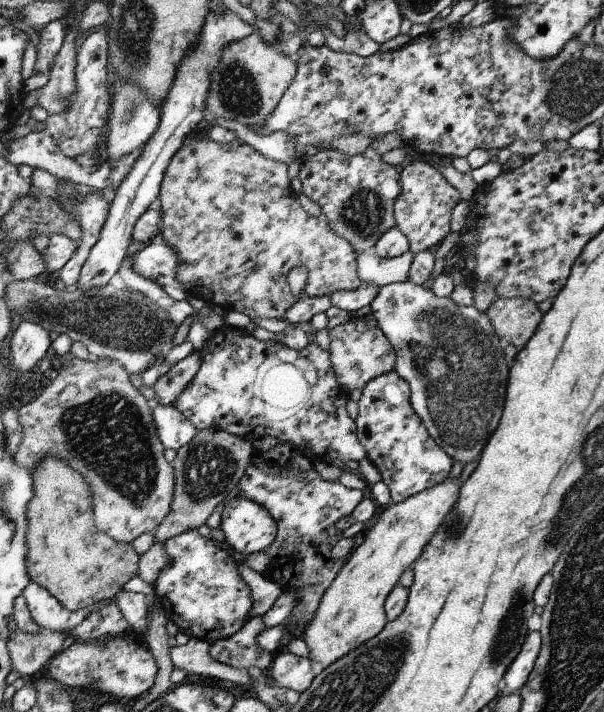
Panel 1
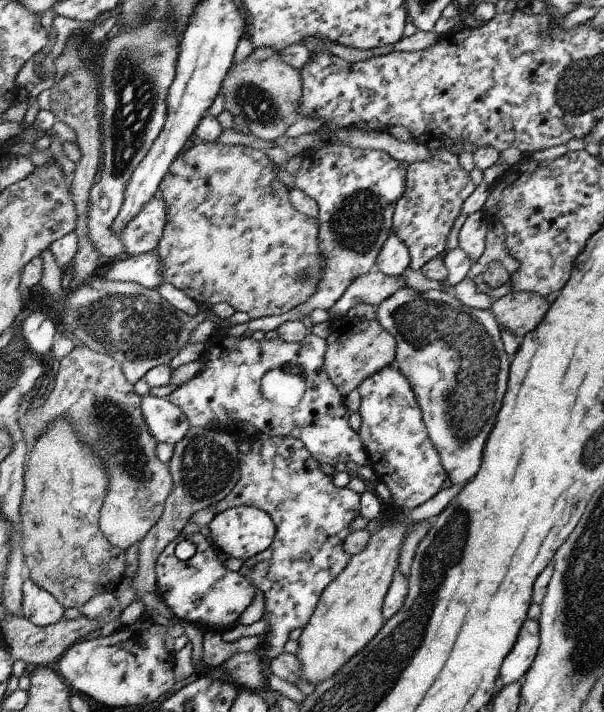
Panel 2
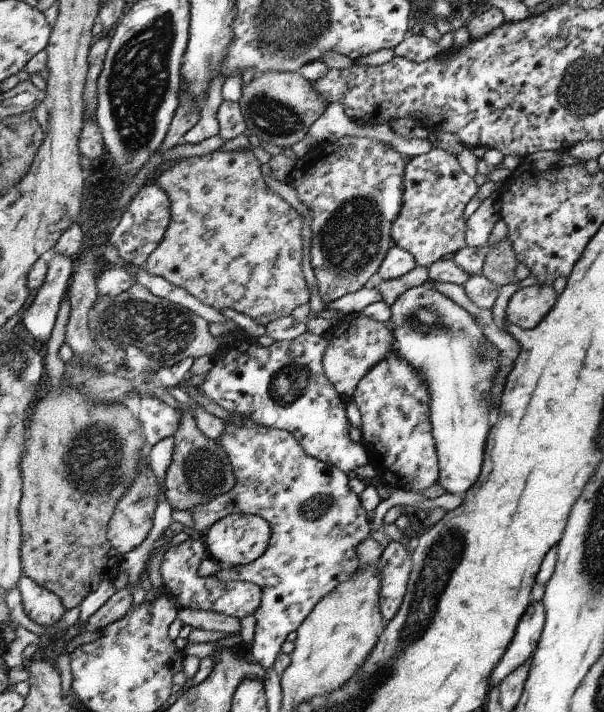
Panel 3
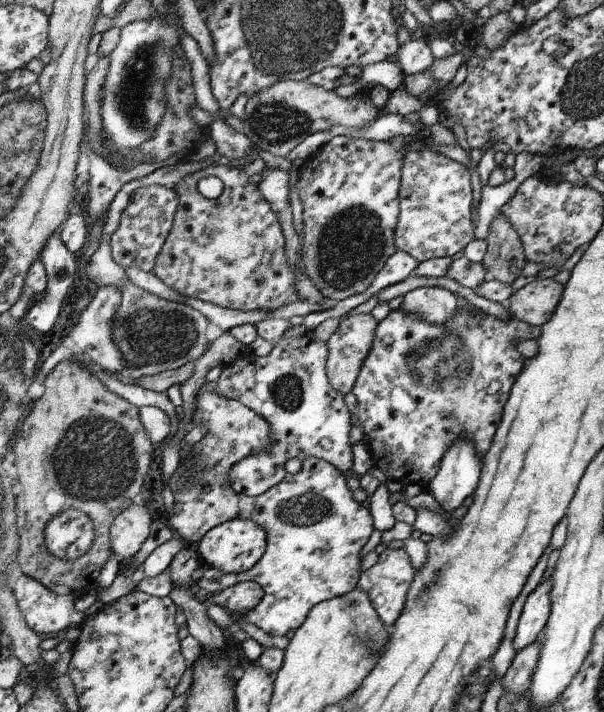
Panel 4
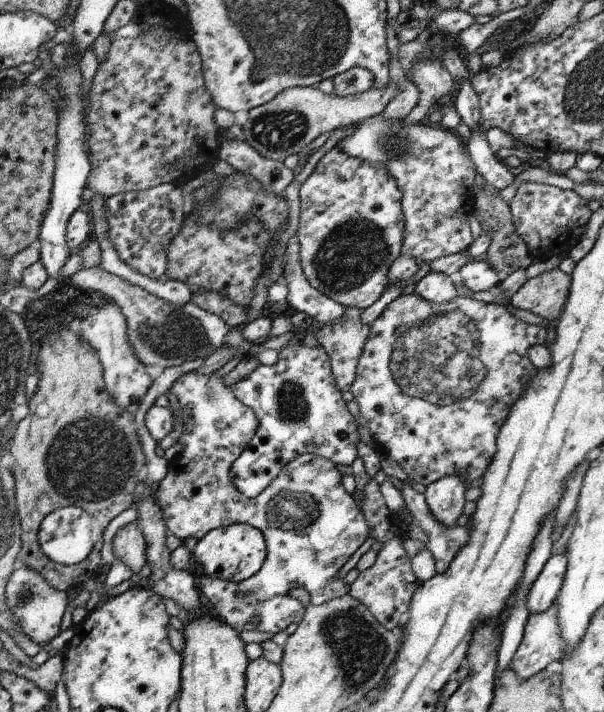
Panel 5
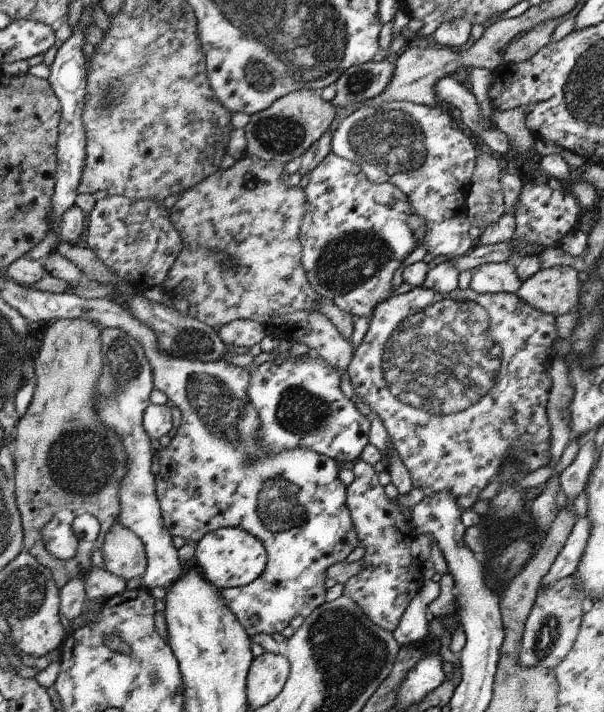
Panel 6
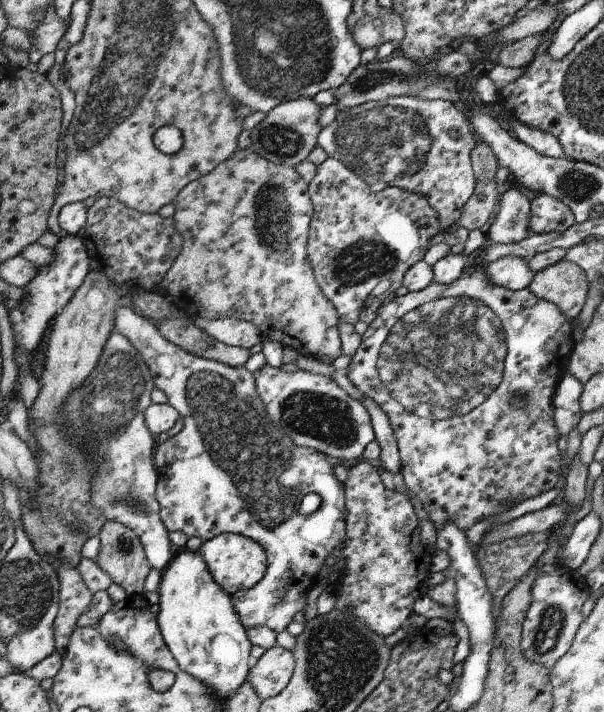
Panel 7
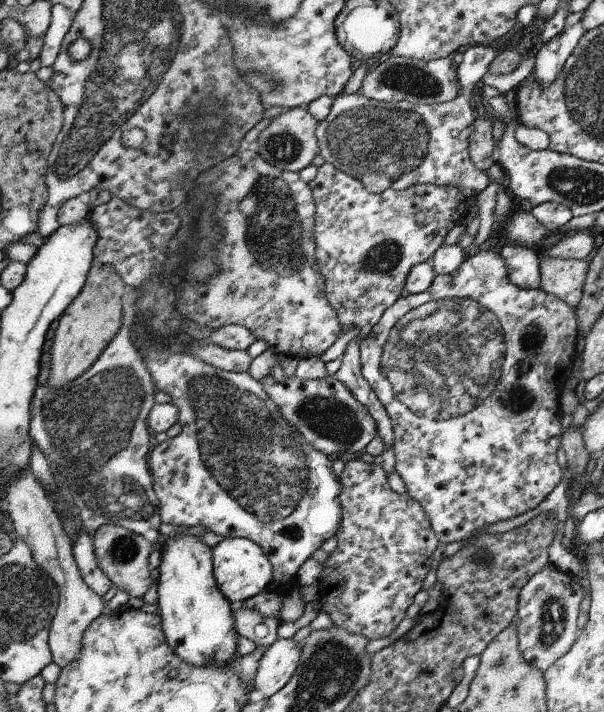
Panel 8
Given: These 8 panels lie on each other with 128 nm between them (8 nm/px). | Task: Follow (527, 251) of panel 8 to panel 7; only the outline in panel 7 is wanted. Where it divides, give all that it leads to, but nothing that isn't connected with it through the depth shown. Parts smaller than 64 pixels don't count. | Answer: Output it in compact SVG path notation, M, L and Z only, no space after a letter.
M506 256L488 263L484 270L494 286L502 286L512 291L526 289L535 276L528 268L528 261L516 256Z

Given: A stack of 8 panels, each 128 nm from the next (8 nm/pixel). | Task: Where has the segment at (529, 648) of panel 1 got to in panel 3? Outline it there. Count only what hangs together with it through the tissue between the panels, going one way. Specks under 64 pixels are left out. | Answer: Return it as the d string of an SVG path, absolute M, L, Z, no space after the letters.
M542 601L533 602L519 620L512 642L503 654L502 660L496 663L496 668L489 678L490 686L497 686L501 680L524 661L530 661L530 656L537 647L545 623L546 613Z

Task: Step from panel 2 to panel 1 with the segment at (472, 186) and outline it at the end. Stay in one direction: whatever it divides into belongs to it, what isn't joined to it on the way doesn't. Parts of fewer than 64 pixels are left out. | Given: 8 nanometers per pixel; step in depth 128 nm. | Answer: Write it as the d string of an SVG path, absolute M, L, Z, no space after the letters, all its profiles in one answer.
M412 160L400 167L401 191L394 203L395 226L398 227L409 240L409 251L414 255L425 250L435 250L450 233L450 215L456 204L461 202L460 193L442 175L434 165L426 160Z

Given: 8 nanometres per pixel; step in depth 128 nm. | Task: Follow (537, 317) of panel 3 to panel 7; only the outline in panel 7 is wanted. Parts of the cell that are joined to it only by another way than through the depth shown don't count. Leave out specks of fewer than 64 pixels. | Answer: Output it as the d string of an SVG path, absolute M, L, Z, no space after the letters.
M563 259L536 273L528 290L538 299L558 306L562 315L572 320L584 309L588 280L578 264Z

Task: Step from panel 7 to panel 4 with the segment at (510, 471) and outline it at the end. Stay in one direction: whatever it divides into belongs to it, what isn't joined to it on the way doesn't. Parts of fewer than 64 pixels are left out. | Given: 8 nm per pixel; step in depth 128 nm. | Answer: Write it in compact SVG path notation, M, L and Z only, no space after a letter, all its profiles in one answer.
M400 307L391 310L386 318L378 321L372 348L370 348L370 352L366 355L366 358L364 358L358 378L351 390L357 400L353 416L355 417L355 421L362 427L364 436L368 436L367 446L374 466L384 472L387 476L387 480L398 481L404 488L408 484L422 484L427 486L428 482L430 482L439 471L441 460L444 458L443 454L448 452L455 438L458 439L461 433L466 434L466 436L473 441L476 454L478 456L484 456L484 452L490 448L492 436L494 436L494 432L496 432L496 428L498 428L498 424L500 424L500 408L504 408L504 404L506 404L506 400L508 400L508 394L510 394L510 388L512 388L514 380L518 378L518 372L524 368L526 362L526 358L517 351L515 343L526 339L536 340L540 334L541 327L528 324L523 320L514 318L514 316L502 320L492 315L486 315L482 311L471 315L464 309L460 310L457 308L451 316L451 319L446 320L445 323L432 324L426 322L418 315L407 315L407 312L403 311Z

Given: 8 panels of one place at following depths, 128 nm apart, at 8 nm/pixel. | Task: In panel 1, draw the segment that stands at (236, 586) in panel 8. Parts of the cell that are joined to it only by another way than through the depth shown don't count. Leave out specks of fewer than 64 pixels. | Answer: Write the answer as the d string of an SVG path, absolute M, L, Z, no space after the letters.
M236 496L224 506L219 526L224 532L225 547L230 552L243 558L256 554L256 552L262 552L264 548L268 548L274 542L278 532L277 522L262 505L256 504L253 500Z

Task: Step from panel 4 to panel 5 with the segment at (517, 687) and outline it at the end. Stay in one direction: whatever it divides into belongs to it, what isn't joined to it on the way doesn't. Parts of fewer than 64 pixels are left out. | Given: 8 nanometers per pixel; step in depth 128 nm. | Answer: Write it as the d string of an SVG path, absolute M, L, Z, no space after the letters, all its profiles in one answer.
M556 600L548 610L531 613L524 636L511 660L510 668L523 679L544 670L550 662L560 661L567 644L561 635Z

